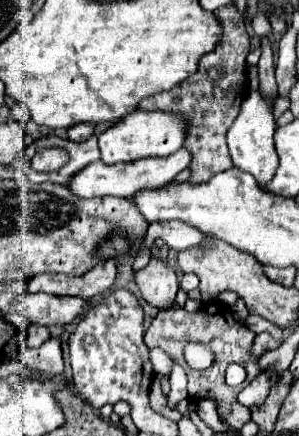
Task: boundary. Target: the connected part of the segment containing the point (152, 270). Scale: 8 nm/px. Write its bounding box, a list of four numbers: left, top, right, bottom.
[136,258,178,310]

